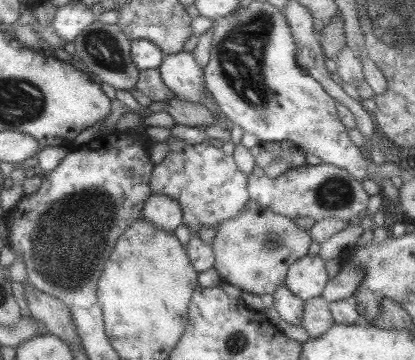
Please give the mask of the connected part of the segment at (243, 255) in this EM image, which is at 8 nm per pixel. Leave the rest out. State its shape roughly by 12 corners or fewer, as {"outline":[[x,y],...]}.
{"outline":[[252,199],[214,229],[222,282],[259,296],[285,285],[313,240]]}

